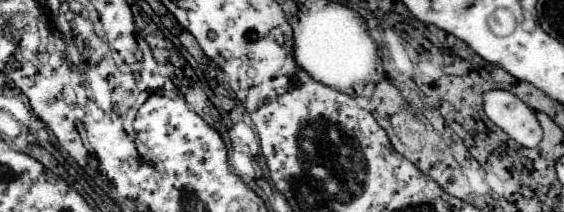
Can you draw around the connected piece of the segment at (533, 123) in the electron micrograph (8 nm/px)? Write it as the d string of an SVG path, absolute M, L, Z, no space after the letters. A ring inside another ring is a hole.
M502 89L484 93L484 113L492 123L496 123L506 135L510 135L522 147L538 147L542 139L538 119L534 111L516 95Z

